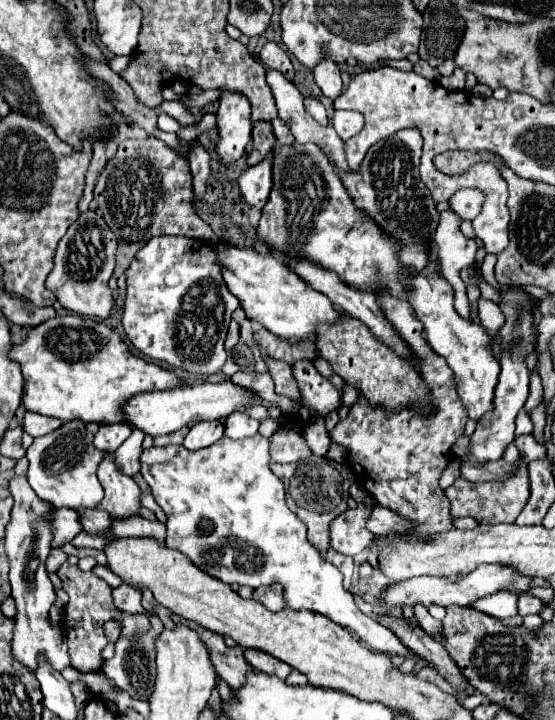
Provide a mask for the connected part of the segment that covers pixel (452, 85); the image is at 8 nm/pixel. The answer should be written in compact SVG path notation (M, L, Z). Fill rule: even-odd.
M456 67L450 77L441 77L440 85L448 91L464 91L465 89L465 71Z

